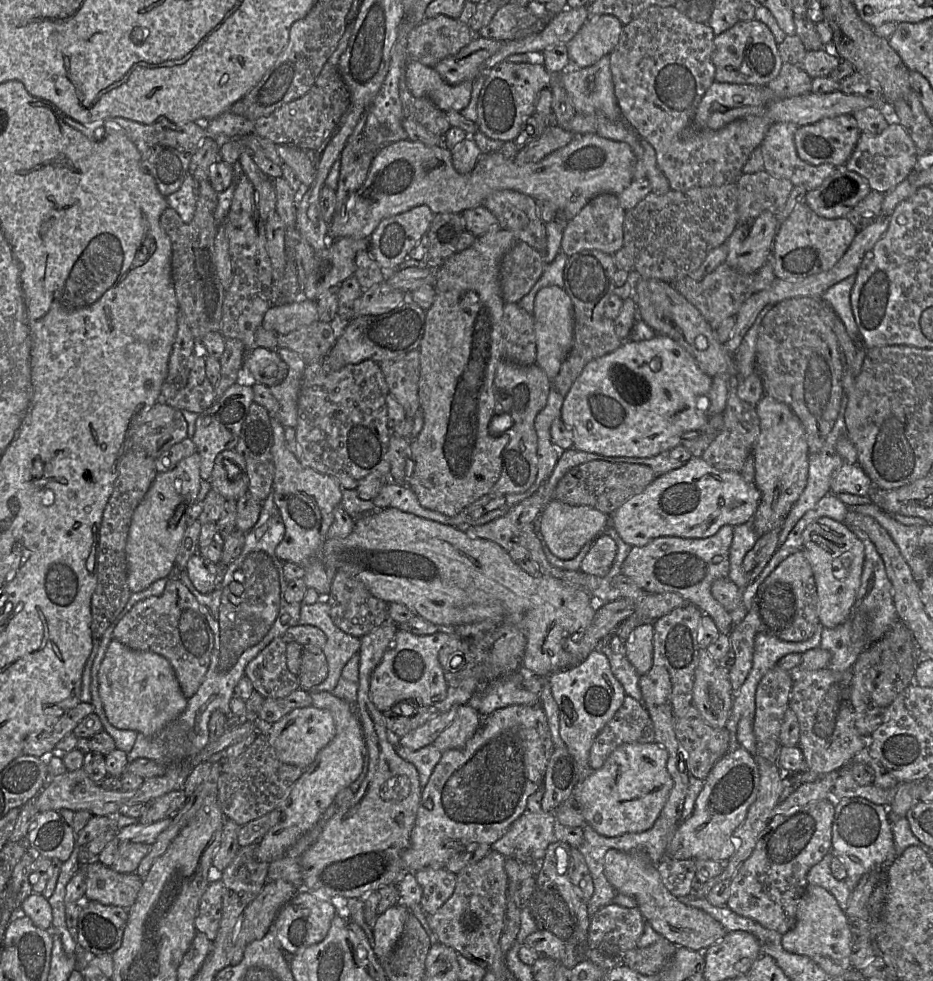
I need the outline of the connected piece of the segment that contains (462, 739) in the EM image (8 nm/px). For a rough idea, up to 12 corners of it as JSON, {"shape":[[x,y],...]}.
{"shape":[[468,704],[432,743],[441,753],[461,749],[481,724]]}

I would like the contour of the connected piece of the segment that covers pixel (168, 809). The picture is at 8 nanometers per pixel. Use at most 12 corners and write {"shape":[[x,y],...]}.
{"shape":[[175,790],[145,804],[139,824],[173,818],[188,798]]}

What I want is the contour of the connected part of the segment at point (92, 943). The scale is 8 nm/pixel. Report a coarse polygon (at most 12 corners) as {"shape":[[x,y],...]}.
{"shape":[[84,900],[76,928],[80,948],[112,955],[128,910]]}

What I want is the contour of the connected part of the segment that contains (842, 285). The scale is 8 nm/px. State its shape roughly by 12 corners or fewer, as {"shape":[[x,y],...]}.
{"shape":[[857,272],[831,286],[822,298],[843,321],[856,349],[865,348],[851,307]]}

